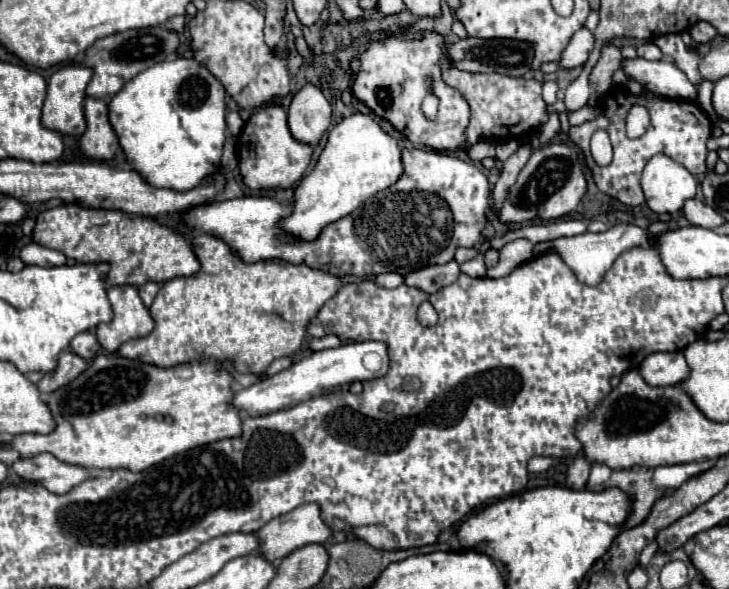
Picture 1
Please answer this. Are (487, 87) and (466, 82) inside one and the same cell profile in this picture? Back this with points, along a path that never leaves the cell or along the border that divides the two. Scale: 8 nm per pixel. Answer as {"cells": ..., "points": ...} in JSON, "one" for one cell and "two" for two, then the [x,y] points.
{"cells":"one","points":[[477,81]]}

